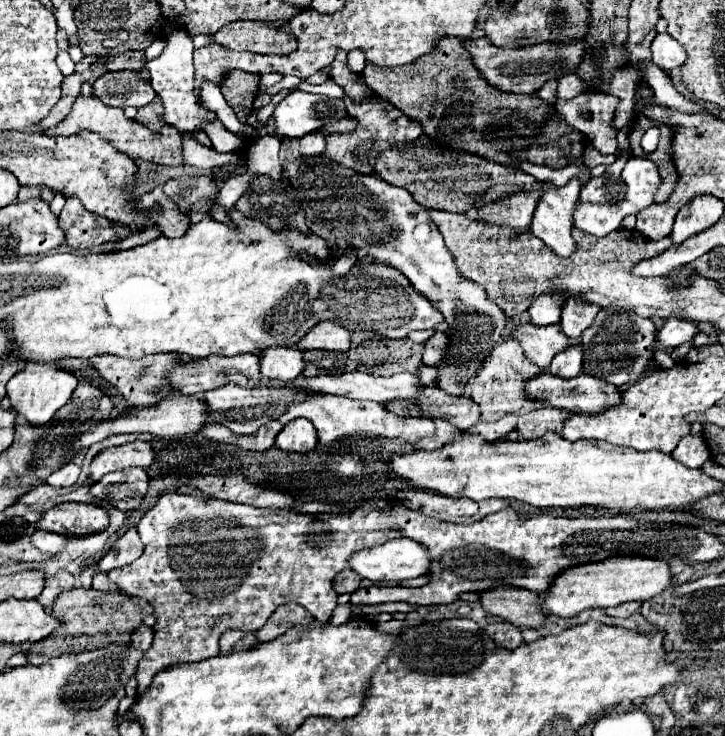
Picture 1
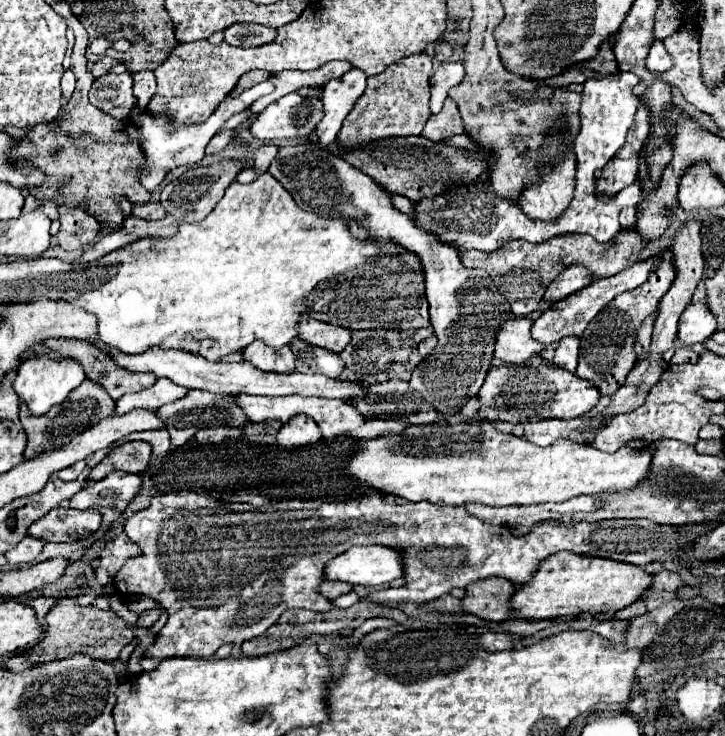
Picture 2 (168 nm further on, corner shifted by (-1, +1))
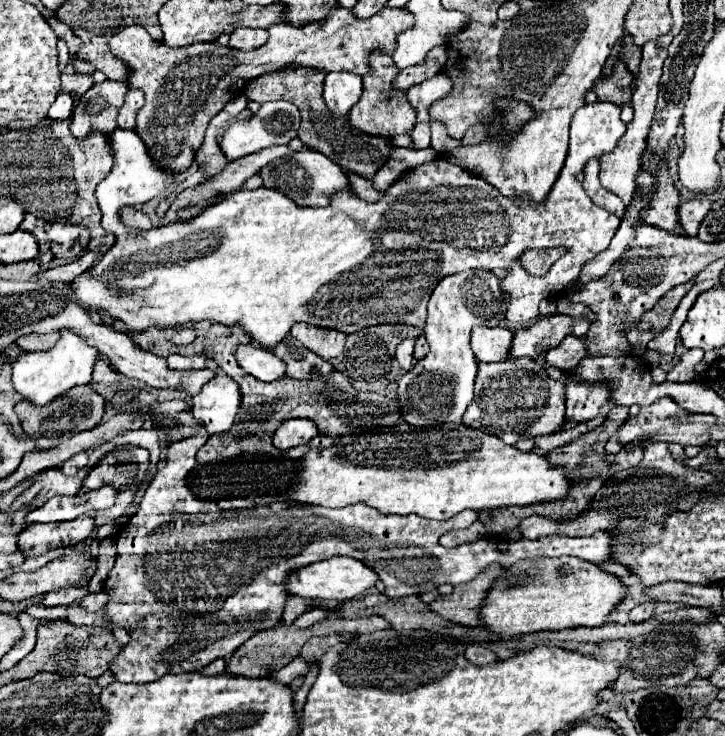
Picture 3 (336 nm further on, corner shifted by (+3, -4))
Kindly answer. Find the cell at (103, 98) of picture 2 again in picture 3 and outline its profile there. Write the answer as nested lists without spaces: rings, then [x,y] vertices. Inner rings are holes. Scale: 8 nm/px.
[[[106,80],[102,84],[94,84],[86,94],[80,96],[78,106],[72,114],[70,130],[76,138],[84,140],[92,132],[112,134],[116,130],[116,116],[120,106],[124,104],[124,96],[128,92],[126,82]]]

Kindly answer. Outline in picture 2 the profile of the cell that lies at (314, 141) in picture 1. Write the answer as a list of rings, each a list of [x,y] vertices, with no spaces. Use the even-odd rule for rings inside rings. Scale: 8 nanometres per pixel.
[[[352,69],[342,77],[332,79],[324,85],[322,101],[326,115],[316,127],[316,137],[322,147],[328,147],[336,139],[336,133],[340,131],[344,117],[350,113],[354,101],[364,93],[364,89],[366,89],[366,75],[360,69]]]

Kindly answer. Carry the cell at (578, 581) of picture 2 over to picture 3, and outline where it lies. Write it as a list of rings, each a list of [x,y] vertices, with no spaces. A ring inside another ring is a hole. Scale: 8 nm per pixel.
[[[540,556],[536,560],[520,560],[520,564],[512,568],[502,568],[502,574],[492,582],[480,608],[480,622],[488,632],[502,638],[542,630],[602,626],[608,614],[626,596],[626,590],[628,588],[616,576],[580,558]],[[504,584],[518,586],[504,588]]]

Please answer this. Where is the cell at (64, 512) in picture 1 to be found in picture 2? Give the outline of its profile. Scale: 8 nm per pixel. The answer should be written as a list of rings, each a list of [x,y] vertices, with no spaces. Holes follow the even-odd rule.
[[[56,507],[46,513],[42,519],[34,521],[28,529],[28,535],[44,541],[78,541],[100,529],[102,515],[96,509],[80,511],[68,507]]]

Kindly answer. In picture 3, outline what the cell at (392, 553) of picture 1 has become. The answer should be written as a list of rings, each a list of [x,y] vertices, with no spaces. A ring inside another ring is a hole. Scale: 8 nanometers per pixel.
[[[328,558],[314,564],[308,564],[304,568],[296,568],[288,574],[286,580],[286,592],[290,596],[300,598],[312,598],[312,600],[350,600],[362,594],[364,590],[372,588],[378,582],[378,576],[372,572],[372,568],[366,568],[360,560],[354,558]]]

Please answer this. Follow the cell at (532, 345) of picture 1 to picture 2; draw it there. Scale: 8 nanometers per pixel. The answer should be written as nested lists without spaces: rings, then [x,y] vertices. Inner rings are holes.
[[[516,317],[504,323],[496,335],[494,359],[520,365],[526,363],[532,355],[542,355],[546,347],[532,339],[532,323],[534,321],[528,317]]]

